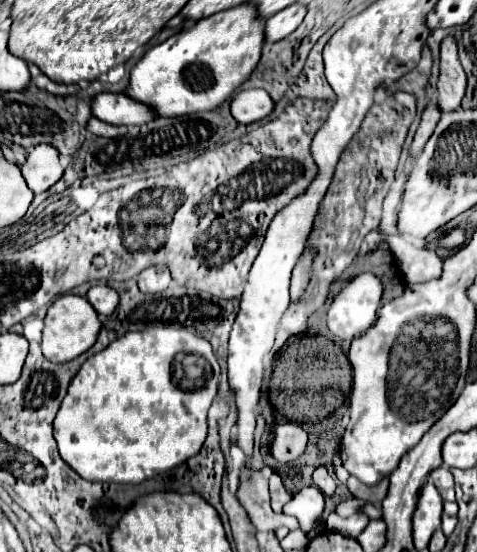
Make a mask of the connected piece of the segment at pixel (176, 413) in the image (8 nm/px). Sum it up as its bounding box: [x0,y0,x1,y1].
[53,327,219,483]

